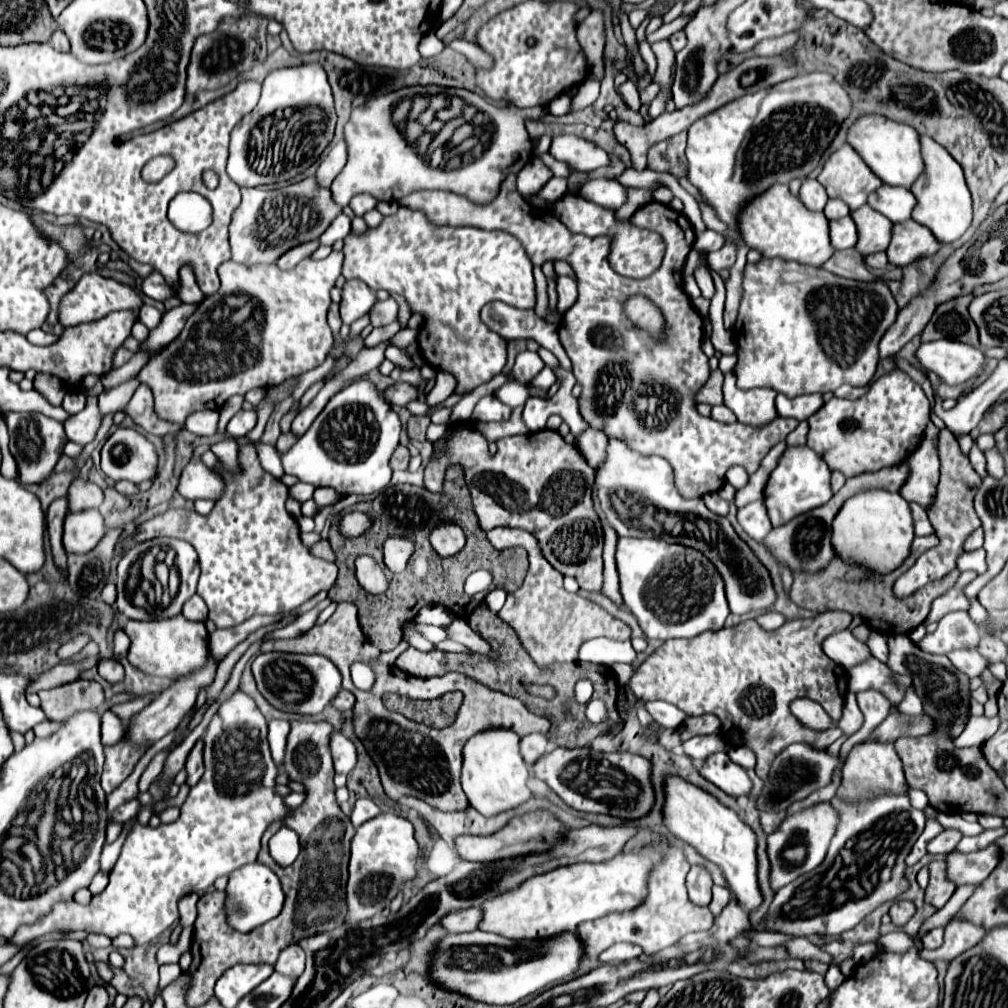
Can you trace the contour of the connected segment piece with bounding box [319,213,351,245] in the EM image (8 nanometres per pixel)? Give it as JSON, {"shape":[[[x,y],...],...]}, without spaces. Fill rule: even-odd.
{"shape":[[[341,213],[341,215],[337,215],[335,221],[327,227],[327,231],[319,237],[319,243],[321,243],[321,245],[333,245],[335,241],[345,239],[345,237],[349,235],[349,231],[351,231],[351,219]]]}

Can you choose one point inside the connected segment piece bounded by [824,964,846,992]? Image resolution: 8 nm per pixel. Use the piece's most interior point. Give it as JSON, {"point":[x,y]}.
{"point":[833,978]}

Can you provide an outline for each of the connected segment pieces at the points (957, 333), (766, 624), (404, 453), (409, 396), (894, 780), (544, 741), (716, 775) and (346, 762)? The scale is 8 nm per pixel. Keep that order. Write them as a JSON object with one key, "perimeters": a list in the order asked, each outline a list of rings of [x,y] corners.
{"perimeters":[[[[961,295],[951,301],[941,303],[927,327],[921,333],[921,341],[935,341],[935,339],[951,339],[961,341],[973,347],[979,347],[979,333],[975,321],[969,315],[969,301],[973,295]]],[[[767,611],[767,613],[763,613],[763,615],[755,617],[755,619],[757,619],[757,623],[759,623],[763,629],[767,629],[767,631],[779,629],[781,625],[787,623],[785,615],[783,615],[783,613],[777,613],[777,611]]],[[[399,445],[391,457],[391,467],[393,469],[409,469],[409,459],[411,459],[411,453],[405,445]]],[[[397,381],[389,391],[385,391],[385,399],[387,403],[391,405],[399,405],[399,407],[405,407],[407,403],[415,401],[419,397],[419,391],[415,385],[411,383],[405,383],[405,381]]],[[[861,741],[853,745],[853,749],[847,755],[845,767],[843,767],[843,781],[839,787],[839,797],[843,799],[863,799],[871,797],[875,793],[907,793],[907,781],[901,769],[901,759],[897,757],[893,743],[881,743],[881,741]]],[[[531,733],[521,739],[521,755],[529,767],[533,767],[535,761],[539,761],[539,757],[549,751],[549,747],[549,739],[541,733]]],[[[727,753],[711,755],[699,771],[707,781],[711,781],[713,785],[717,785],[719,789],[723,789],[727,795],[735,799],[749,795],[753,789],[747,771],[741,765],[733,763]]],[[[335,731],[331,737],[331,753],[335,771],[341,775],[349,775],[357,767],[357,749],[351,739],[347,739],[341,731]]]]}

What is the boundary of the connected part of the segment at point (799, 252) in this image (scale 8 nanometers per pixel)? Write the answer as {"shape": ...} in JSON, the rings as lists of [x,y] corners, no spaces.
{"shape":[[[773,185],[767,193],[753,199],[741,211],[739,229],[743,241],[763,257],[781,257],[785,261],[821,267],[835,251],[829,243],[829,219],[825,213],[809,211],[795,195],[791,195],[787,185]]]}

